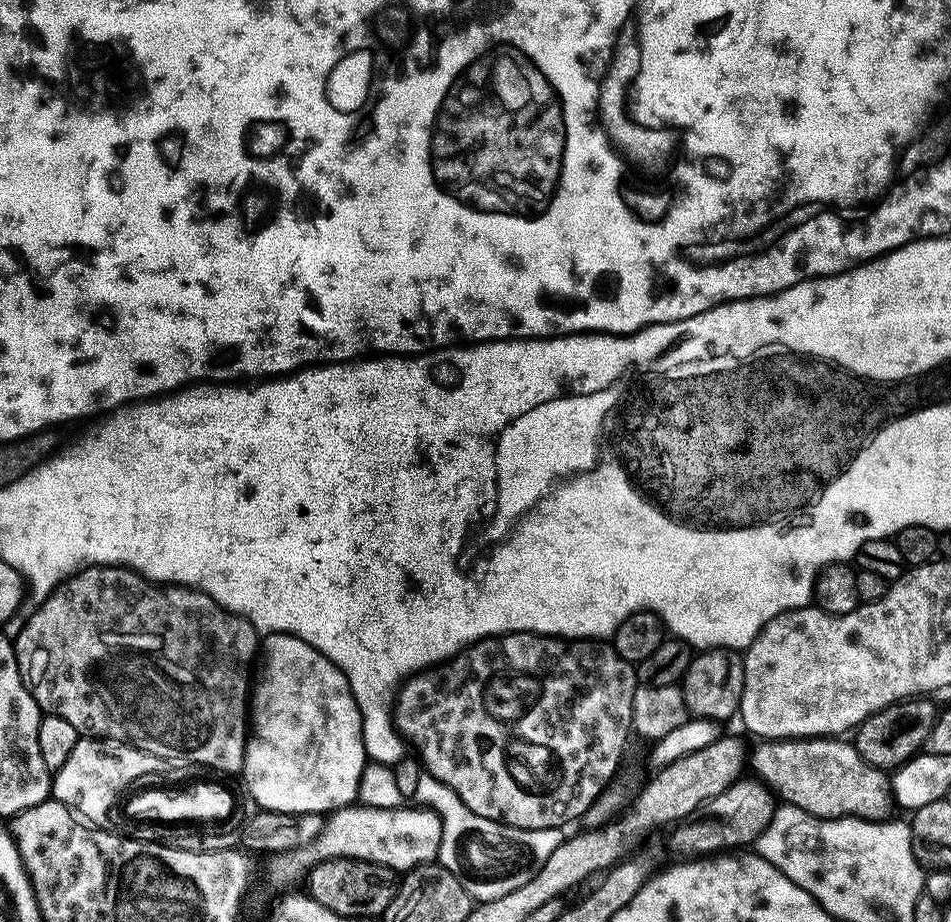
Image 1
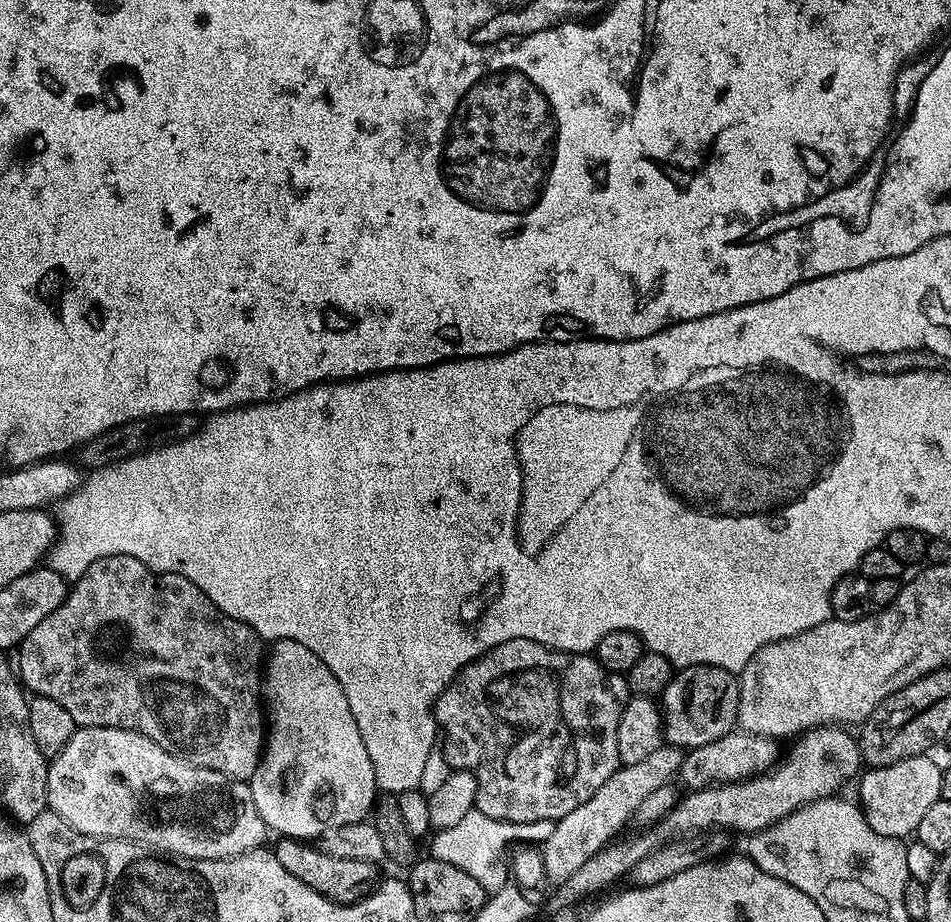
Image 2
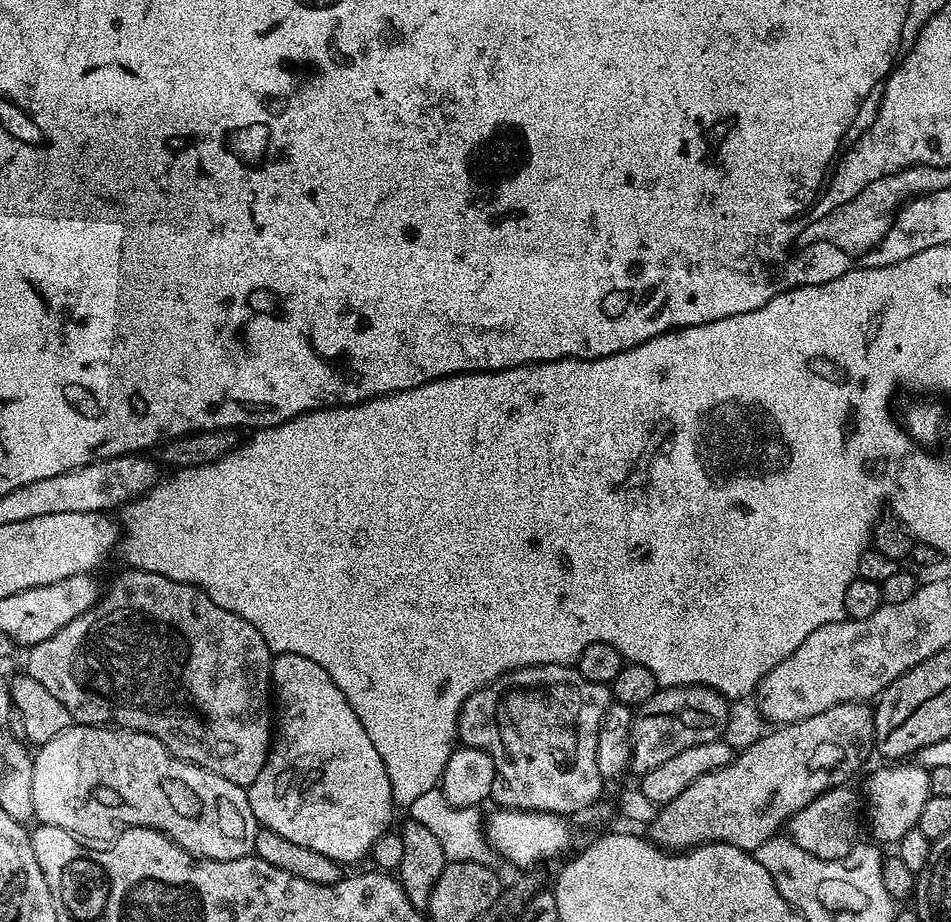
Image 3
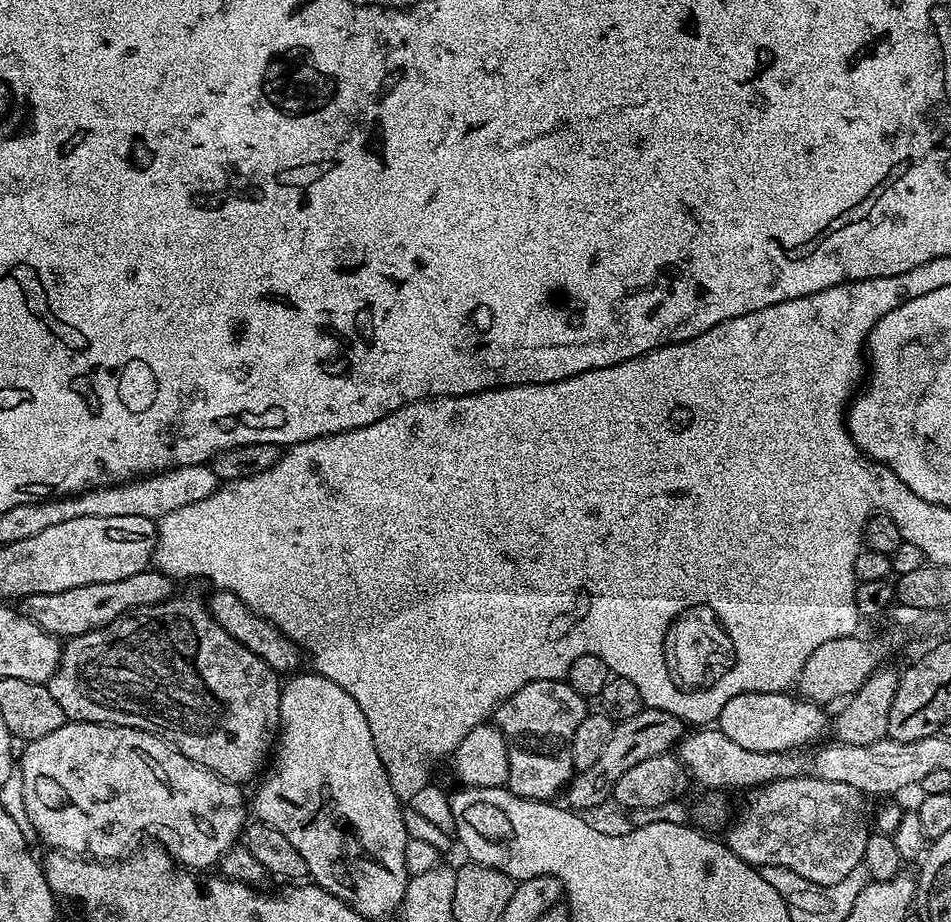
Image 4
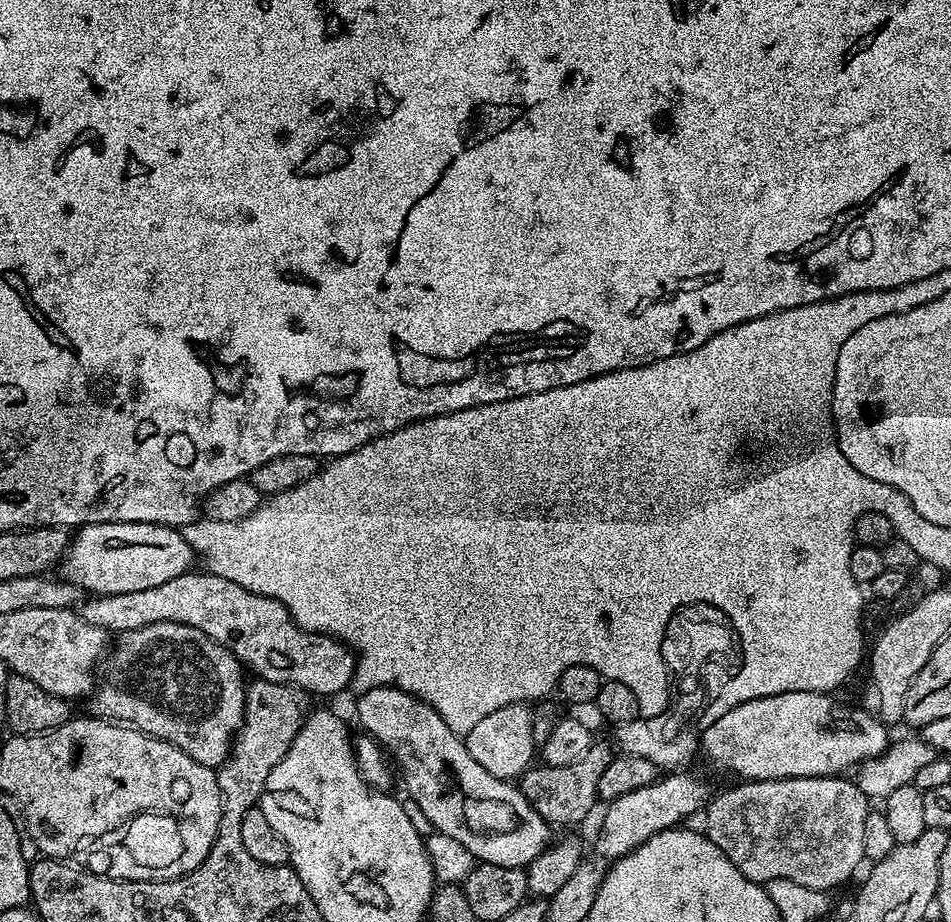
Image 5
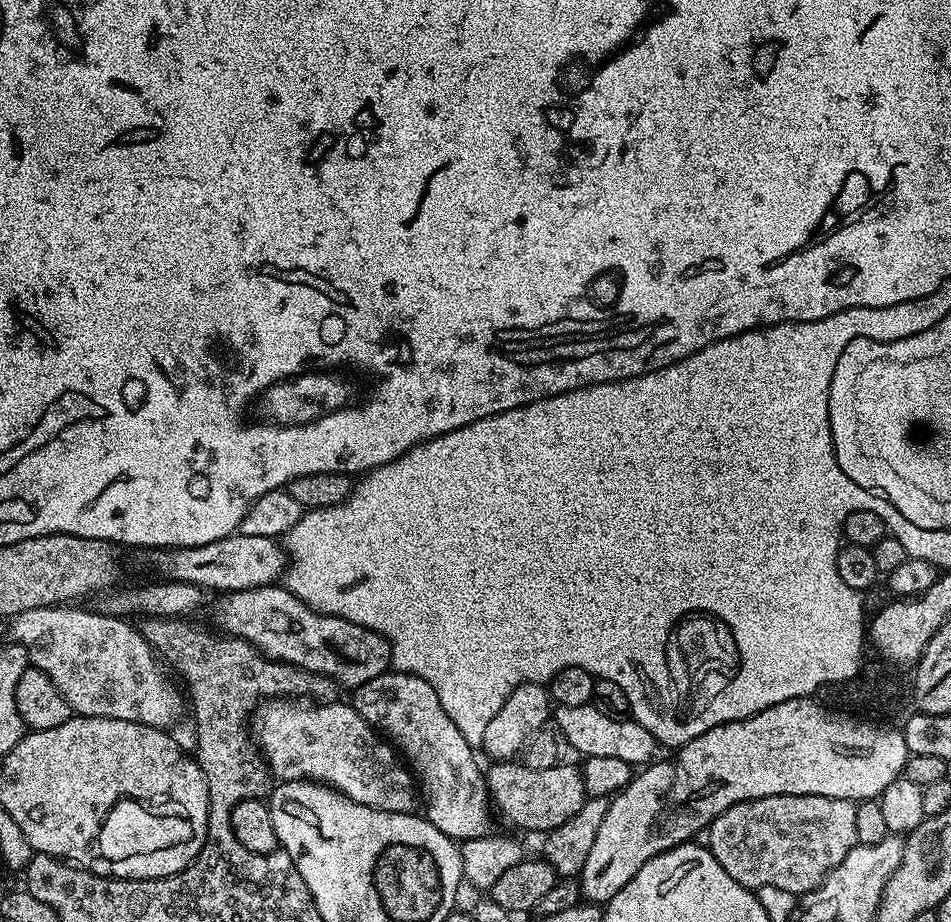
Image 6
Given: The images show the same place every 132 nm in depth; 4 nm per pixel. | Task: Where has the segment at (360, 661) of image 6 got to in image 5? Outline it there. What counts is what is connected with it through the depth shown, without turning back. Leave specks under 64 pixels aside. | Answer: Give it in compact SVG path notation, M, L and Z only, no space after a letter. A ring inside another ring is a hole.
M189 570L150 590L92 596L79 605L78 611L83 620L109 634L123 634L154 622L182 622L194 626L194 630L202 630L202 634L226 646L241 664L251 671L253 668L259 679L303 688L313 697L338 695L352 684L356 673L358 657L344 641L321 632L307 632L294 622L290 610L286 610L282 602L254 594L238 586L238 582L230 582L212 572Z

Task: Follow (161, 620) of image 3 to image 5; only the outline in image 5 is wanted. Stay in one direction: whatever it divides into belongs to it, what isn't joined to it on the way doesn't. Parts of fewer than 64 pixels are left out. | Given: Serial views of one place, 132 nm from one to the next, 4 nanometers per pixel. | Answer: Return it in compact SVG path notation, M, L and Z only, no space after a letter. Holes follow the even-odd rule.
M154 622L125 632L117 640L120 641L116 649L114 644L107 653L98 672L98 683L90 693L91 715L134 727L147 736L157 736L190 754L194 762L202 762L202 766L213 770L219 769L232 755L232 741L244 725L248 693L248 684L244 680L245 665L233 652L226 650L226 646L214 642L214 638L202 634L202 630L194 630L194 626L182 622Z

